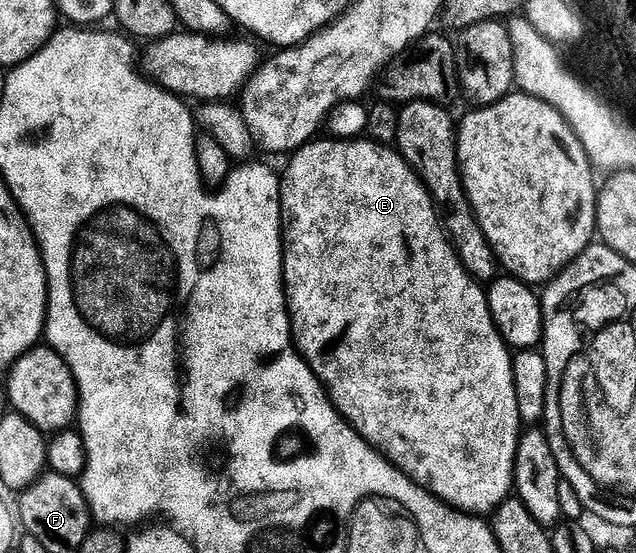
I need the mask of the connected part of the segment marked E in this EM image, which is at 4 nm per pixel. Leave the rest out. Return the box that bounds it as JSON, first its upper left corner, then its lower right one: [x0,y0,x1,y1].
[280,138,518,513]

